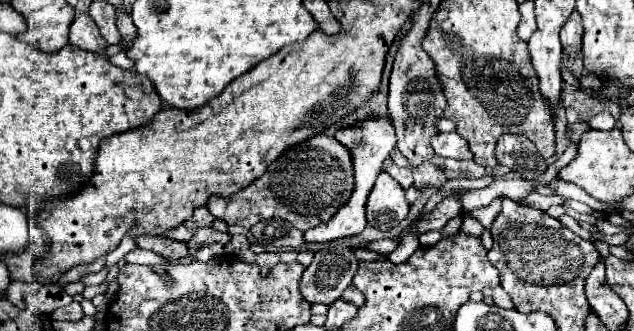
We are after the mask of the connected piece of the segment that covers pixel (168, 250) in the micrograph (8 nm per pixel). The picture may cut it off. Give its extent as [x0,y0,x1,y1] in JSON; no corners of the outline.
[137,234,189,260]

